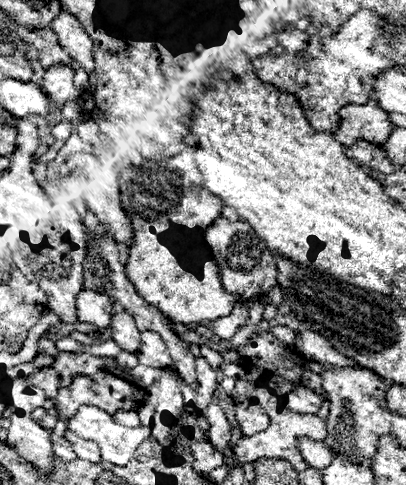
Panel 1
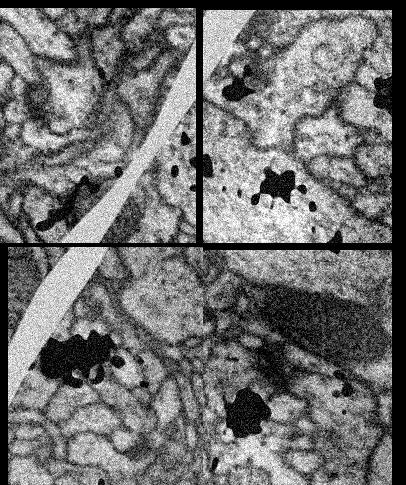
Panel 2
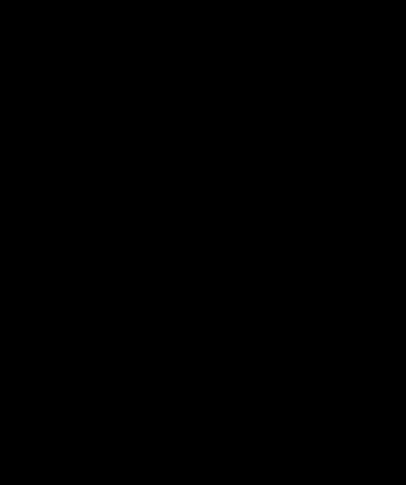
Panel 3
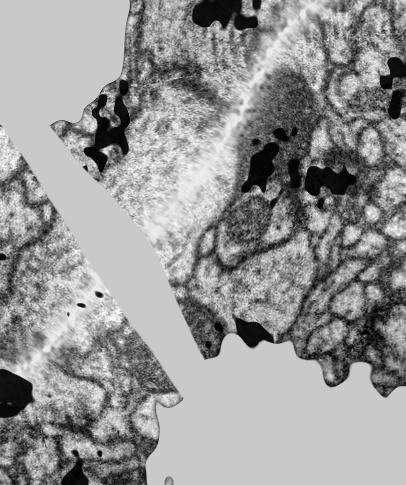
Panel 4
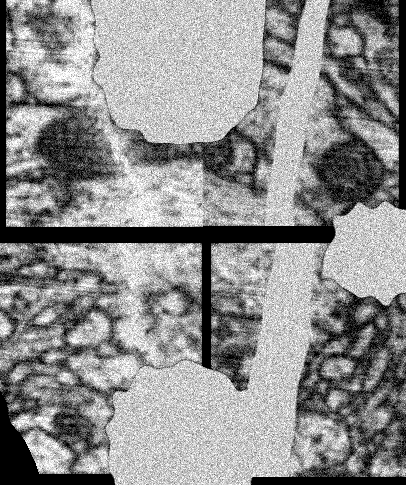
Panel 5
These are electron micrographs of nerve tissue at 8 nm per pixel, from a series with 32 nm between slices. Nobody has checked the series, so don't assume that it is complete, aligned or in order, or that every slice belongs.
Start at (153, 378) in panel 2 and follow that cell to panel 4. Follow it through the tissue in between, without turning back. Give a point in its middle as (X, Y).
(351, 302)

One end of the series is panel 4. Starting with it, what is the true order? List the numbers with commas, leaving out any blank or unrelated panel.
4, 1, 5, 2

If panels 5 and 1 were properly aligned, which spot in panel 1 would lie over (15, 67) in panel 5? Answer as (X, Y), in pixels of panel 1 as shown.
(386, 416)

